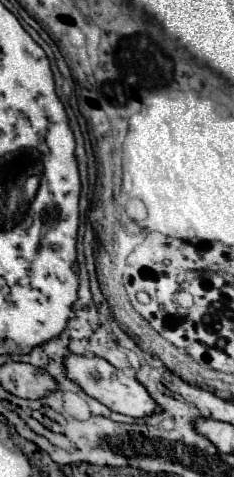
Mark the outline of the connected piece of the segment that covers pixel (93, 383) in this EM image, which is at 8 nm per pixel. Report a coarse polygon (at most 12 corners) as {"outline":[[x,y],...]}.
{"outline":[[69,355],[67,375],[111,411],[161,413],[145,387],[101,357]]}

